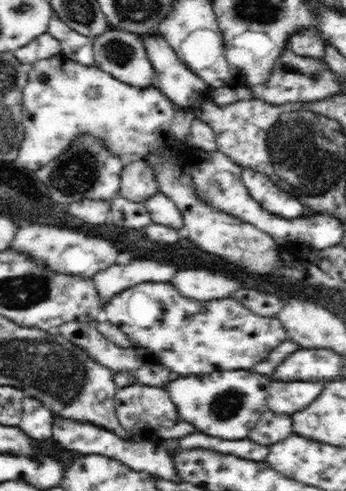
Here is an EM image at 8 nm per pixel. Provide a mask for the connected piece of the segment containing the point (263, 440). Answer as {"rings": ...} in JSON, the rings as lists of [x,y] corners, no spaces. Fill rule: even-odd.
{"rings":[[[267,410],[255,427],[249,432],[248,439],[262,446],[270,446],[283,441],[292,434],[292,418],[289,415],[277,415]]]}

